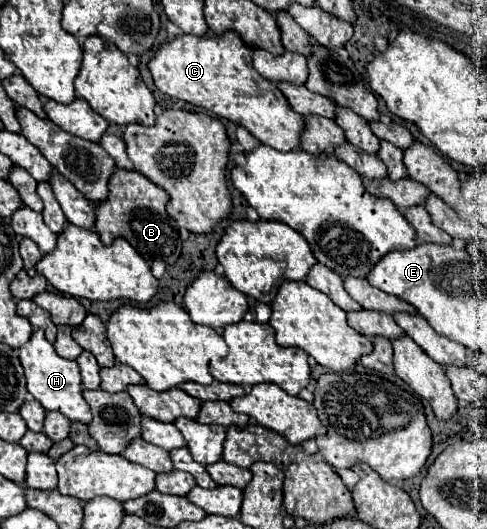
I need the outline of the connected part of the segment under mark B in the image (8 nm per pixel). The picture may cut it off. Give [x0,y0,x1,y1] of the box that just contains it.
[95,169,181,265]

